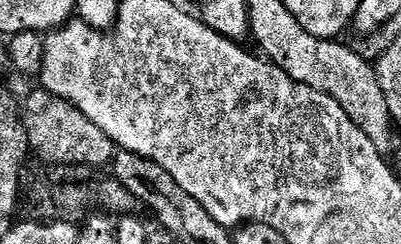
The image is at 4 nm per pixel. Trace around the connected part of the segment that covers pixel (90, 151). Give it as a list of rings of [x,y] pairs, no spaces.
[[[44,89],[36,90],[31,92],[26,99],[23,99],[23,106],[21,107],[21,120],[27,133],[30,152],[46,164],[87,166],[92,169],[108,168],[112,164],[115,154],[115,145],[111,141],[111,137],[107,137],[107,133],[103,133],[103,129],[99,129],[99,125],[95,125],[95,121],[88,119],[79,108],[71,105],[71,101]]]

